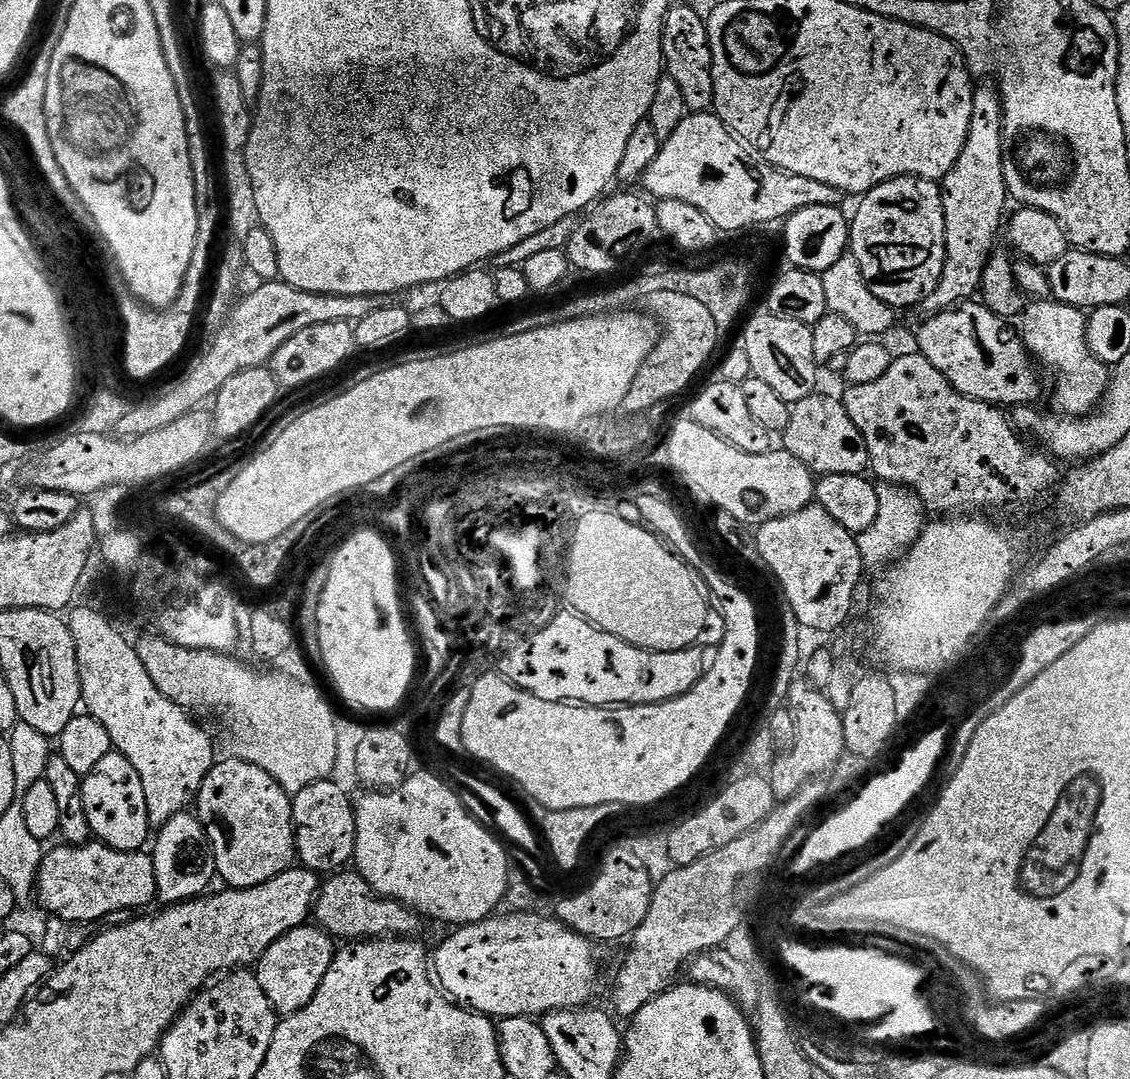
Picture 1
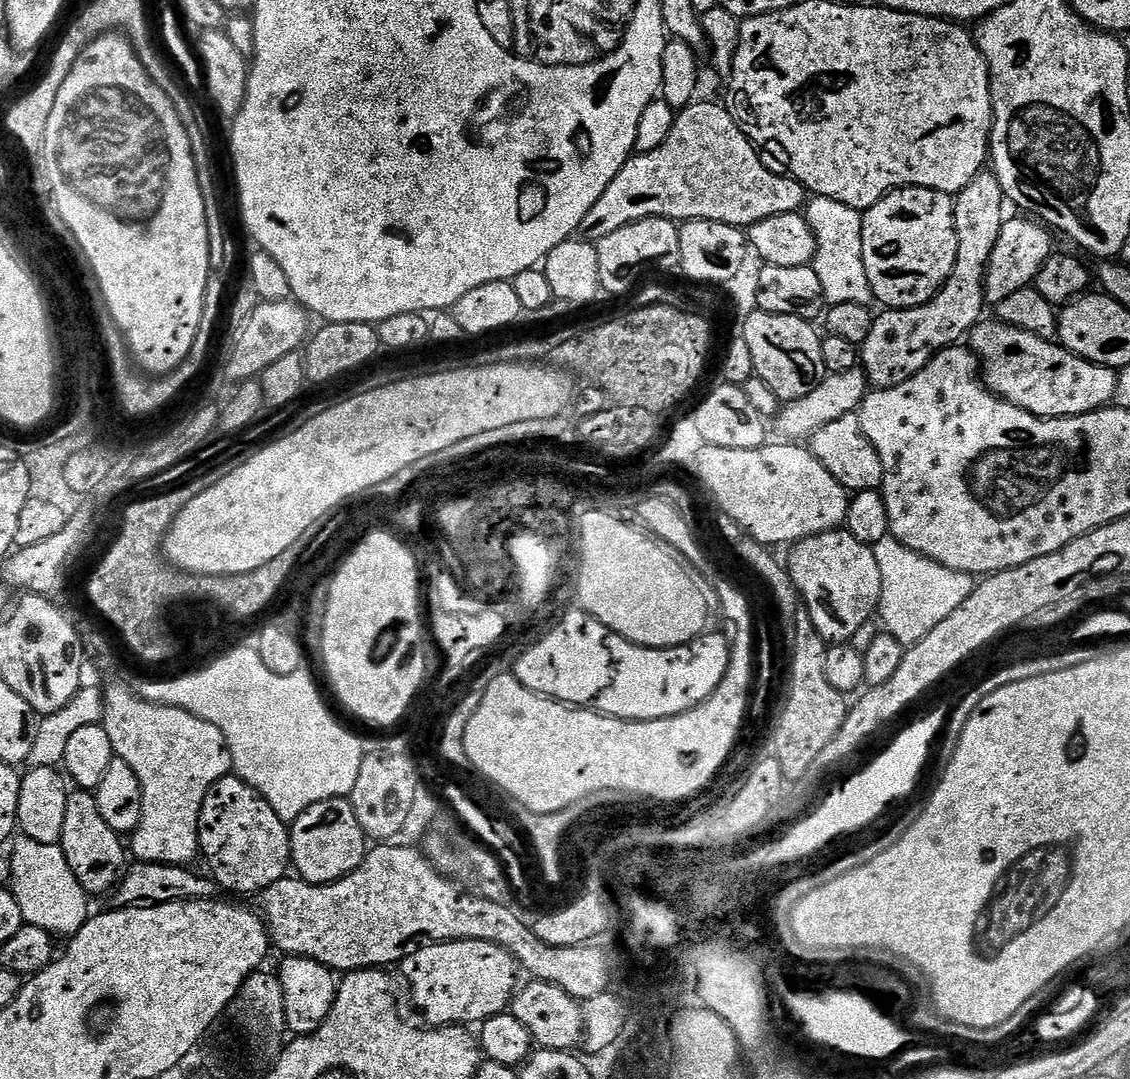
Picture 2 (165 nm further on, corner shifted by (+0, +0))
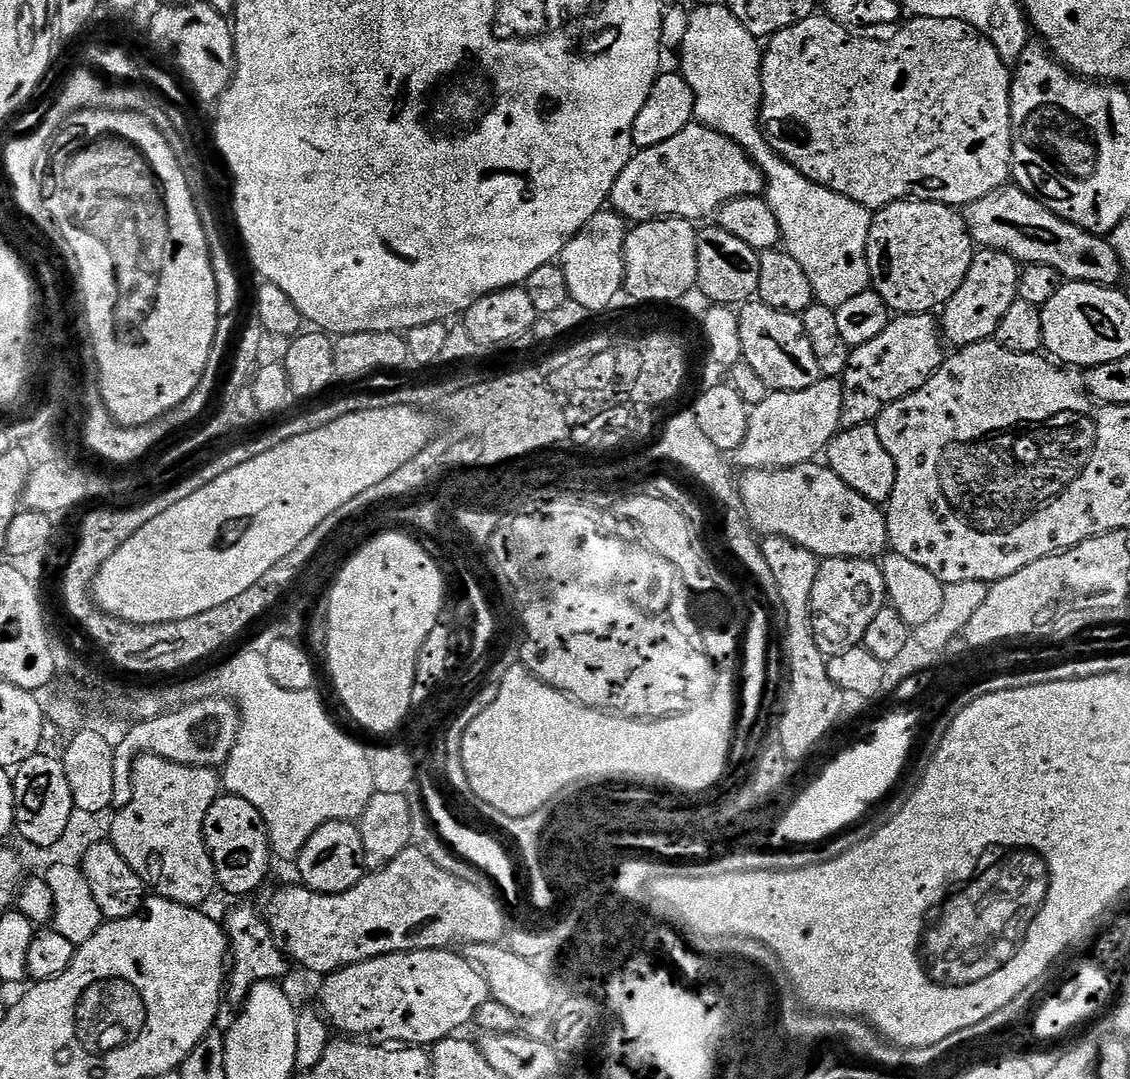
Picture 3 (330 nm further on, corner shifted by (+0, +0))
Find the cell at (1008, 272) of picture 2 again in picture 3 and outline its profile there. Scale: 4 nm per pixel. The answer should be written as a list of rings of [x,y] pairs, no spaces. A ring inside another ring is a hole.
[[[996,248],[977,251],[962,286],[942,309],[942,336],[949,345],[965,348],[995,337],[1002,314],[1010,310],[1020,290],[1021,265],[1010,254]]]

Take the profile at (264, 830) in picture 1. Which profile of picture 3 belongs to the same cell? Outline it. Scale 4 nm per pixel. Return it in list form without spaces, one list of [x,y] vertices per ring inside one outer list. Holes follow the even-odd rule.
[[[222,794],[206,814],[204,841],[212,853],[216,867],[216,883],[232,896],[252,892],[268,872],[268,825],[263,811],[255,808],[253,801],[243,794]]]

